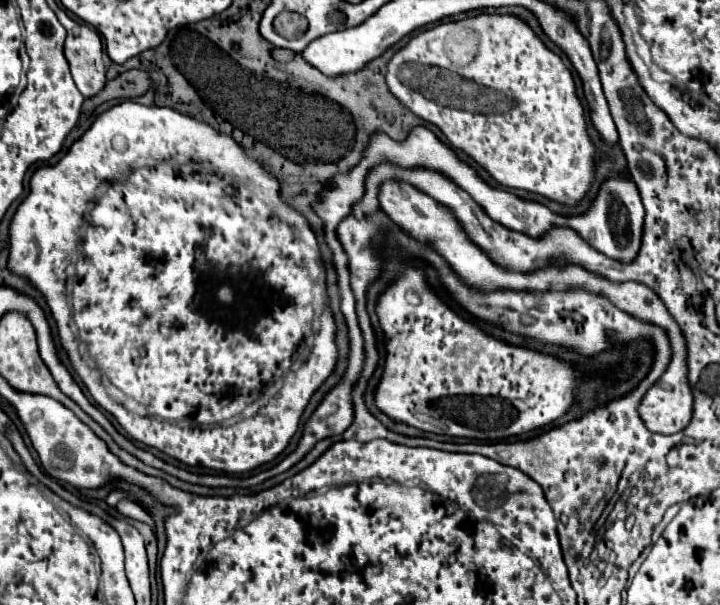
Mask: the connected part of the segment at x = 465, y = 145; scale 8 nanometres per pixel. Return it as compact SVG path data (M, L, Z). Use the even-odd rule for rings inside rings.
M479 14L455 22L439 24L413 36L387 64L387 88L417 118L437 126L449 144L471 156L491 178L507 188L541 194L565 206L577 206L595 180L595 166L603 154L587 134L585 110L577 98L573 74L563 60L551 52L533 28L517 16ZM461 30L475 30L479 38L477 58L469 64L453 64L445 52L447 36Z

